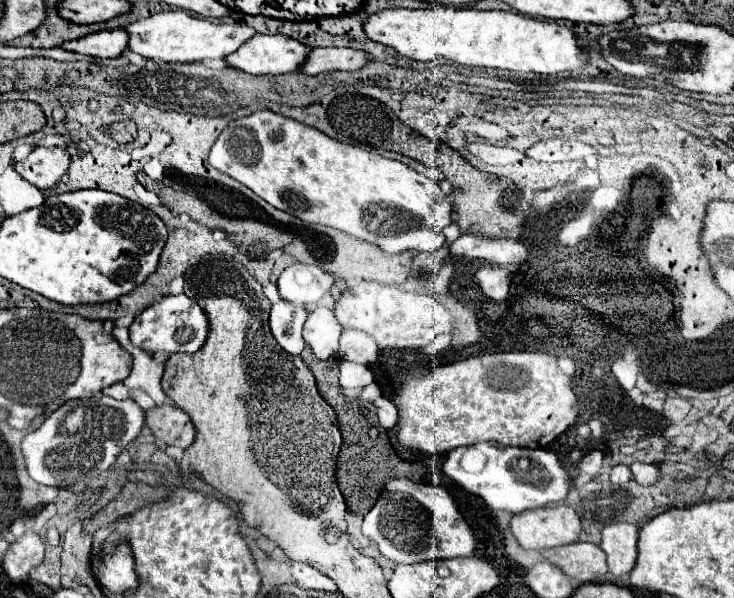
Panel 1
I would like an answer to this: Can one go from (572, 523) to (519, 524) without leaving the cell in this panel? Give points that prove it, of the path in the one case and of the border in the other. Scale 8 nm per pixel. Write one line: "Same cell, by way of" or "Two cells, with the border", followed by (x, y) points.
Same cell, by way of (561, 532)

